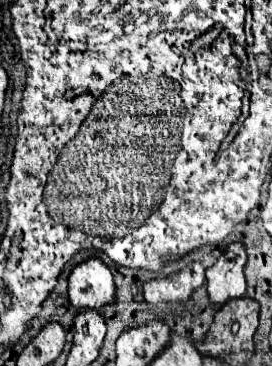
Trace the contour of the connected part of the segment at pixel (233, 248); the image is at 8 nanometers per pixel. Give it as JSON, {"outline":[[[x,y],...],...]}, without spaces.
{"outline":[[[233,243],[221,253],[219,261],[207,269],[207,293],[213,307],[219,309],[231,299],[245,297],[245,263],[245,247],[241,243]]]}

